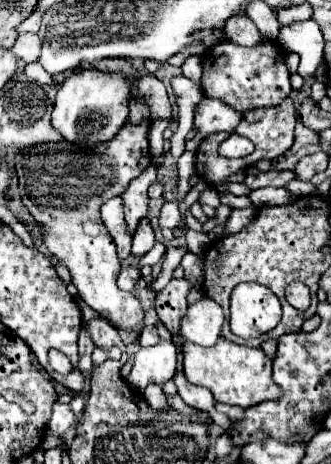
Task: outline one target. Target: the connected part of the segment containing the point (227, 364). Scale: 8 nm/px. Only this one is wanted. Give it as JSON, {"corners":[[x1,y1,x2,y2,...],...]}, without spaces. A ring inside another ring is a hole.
{"corners":[[219,337,219,341,213,347,201,347,185,341,183,355,185,355,183,359,185,377,193,385,207,387,217,403,239,405,247,409,259,405,261,401,277,401,283,395,281,387,271,377,271,359,267,359,263,349,241,347]]}

